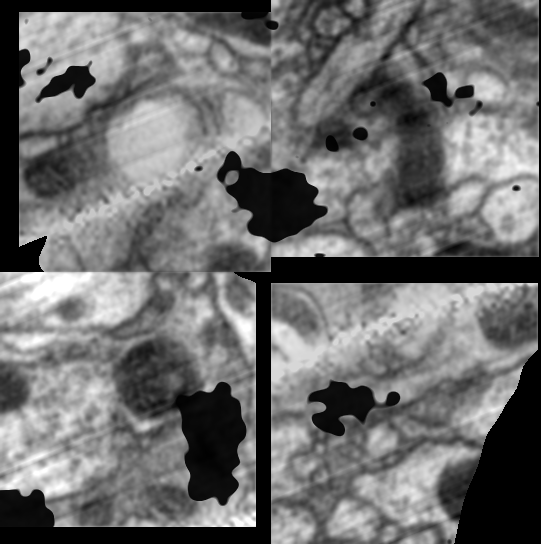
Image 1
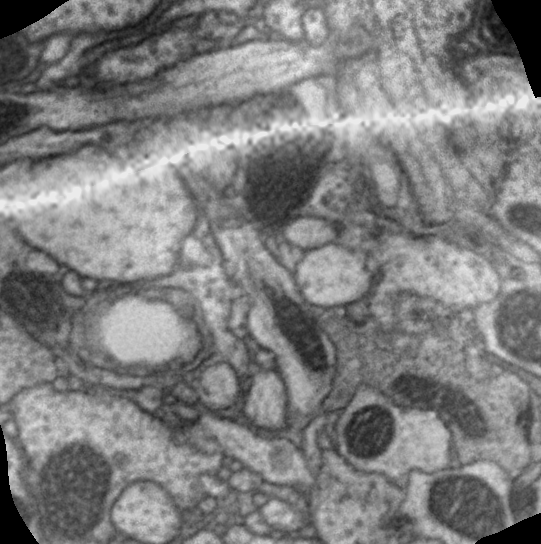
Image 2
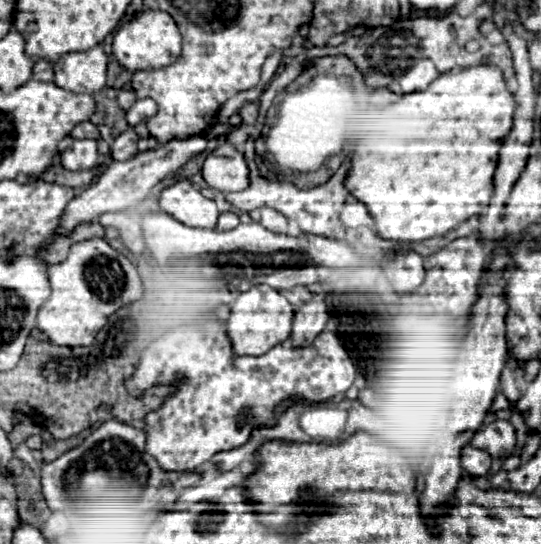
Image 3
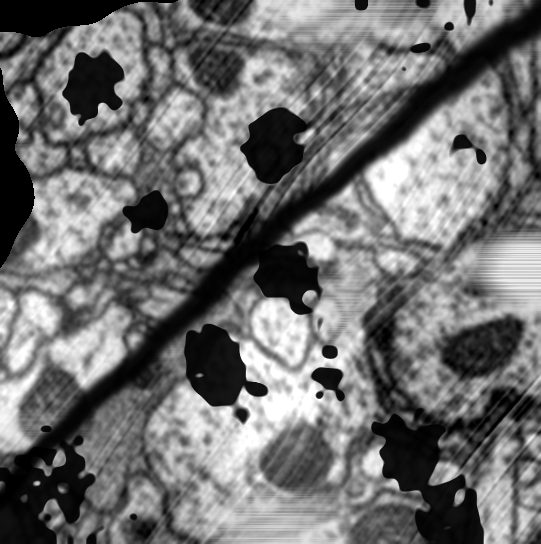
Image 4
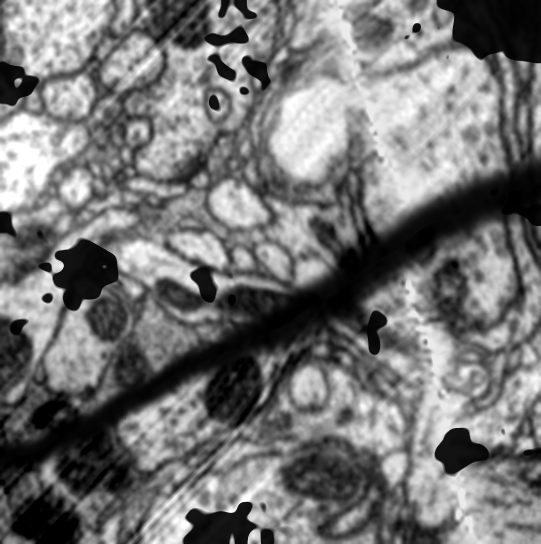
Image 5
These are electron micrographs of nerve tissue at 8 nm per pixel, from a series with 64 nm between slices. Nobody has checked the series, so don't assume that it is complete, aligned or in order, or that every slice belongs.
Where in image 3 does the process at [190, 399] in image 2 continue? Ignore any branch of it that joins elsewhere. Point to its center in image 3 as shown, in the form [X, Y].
[239, 135]

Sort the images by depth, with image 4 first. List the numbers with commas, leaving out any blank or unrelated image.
4, 5, 1, 3, 2

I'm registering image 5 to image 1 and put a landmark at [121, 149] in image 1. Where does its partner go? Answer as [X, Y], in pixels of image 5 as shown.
[322, 112]

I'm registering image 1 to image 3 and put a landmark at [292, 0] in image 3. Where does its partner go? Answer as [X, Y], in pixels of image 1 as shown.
[155, 246]

